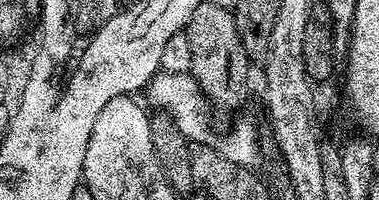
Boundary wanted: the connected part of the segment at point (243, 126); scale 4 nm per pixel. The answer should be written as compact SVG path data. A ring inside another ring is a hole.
M162 70L155 74L153 80L146 86L144 98L151 107L154 105L153 109L155 111L172 116L172 120L176 120L176 124L180 128L180 132L184 132L187 142L208 144L212 148L216 148L216 152L220 152L220 156L228 156L228 160L232 160L236 164L251 168L257 167L257 128L248 119L242 118L227 134L221 134L220 131L214 130L213 124L210 123L211 103L206 95L202 93L200 84L193 74L189 72L181 74L180 72Z

